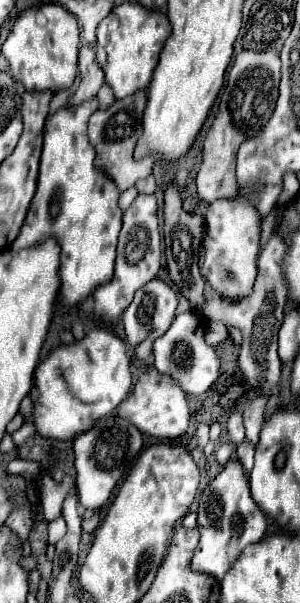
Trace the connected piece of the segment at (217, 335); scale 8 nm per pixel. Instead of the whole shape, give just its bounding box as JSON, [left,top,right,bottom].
[206,323,228,345]

